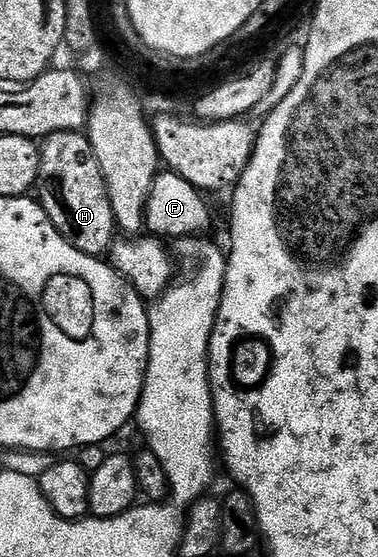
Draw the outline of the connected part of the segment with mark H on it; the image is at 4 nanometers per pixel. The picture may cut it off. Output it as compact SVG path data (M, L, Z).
M62 130L47 134L39 147L35 192L47 218L57 228L58 234L79 251L91 257L104 255L110 249L117 223L111 201L107 198L106 182L86 135Z

